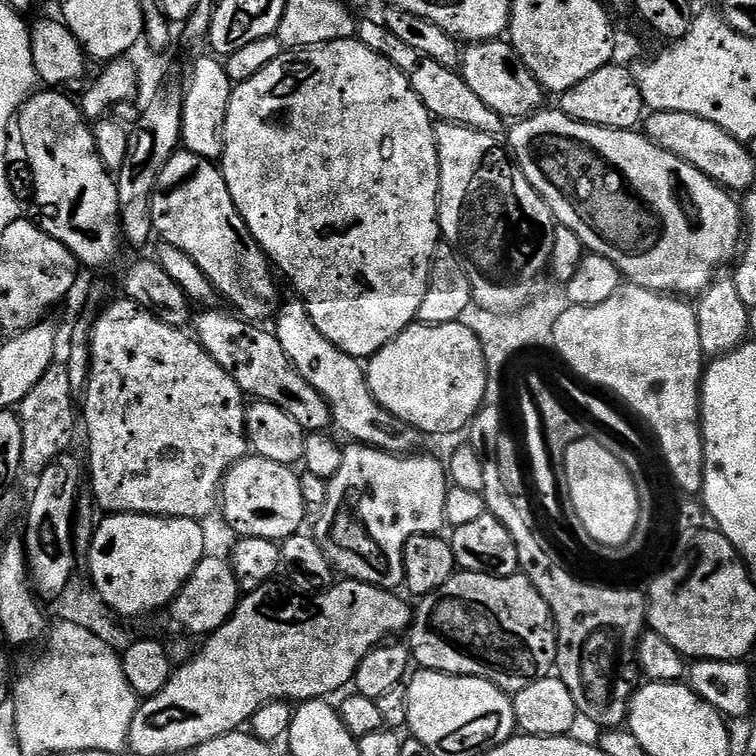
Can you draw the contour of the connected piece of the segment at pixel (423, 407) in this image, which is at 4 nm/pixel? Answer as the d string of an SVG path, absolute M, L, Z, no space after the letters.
M411 324L398 334L382 350L367 361L368 385L376 401L402 422L414 426L422 434L448 436L451 432L462 433L486 404L488 396L488 367L482 354L482 342L465 324Z

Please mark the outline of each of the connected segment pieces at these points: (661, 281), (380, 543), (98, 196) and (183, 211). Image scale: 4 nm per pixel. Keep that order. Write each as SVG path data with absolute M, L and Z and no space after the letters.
M541 110L532 116L524 117L523 120L515 121L506 132L506 137L508 136L507 147L510 149L515 163L519 164L520 169L526 174L530 186L534 186L534 190L538 190L538 194L542 194L546 206L550 206L552 216L556 219L557 224L574 230L574 234L578 234L578 238L584 243L588 252L598 254L602 258L610 258L610 262L614 262L614 266L618 266L621 277L625 281L642 286L651 292L675 294L680 298L696 298L712 285L714 277L723 269L720 268L723 264L729 263L728 265L731 265L737 259L742 243L742 213L737 197L728 189L715 184L709 176L702 174L702 170L690 166L682 158L662 150L654 141L639 131L626 128L603 128L597 124L583 124L581 120L570 118L565 112L548 111Z
M355 442L344 448L338 474L327 481L326 506L322 506L315 517L314 529L316 545L341 577L360 580L379 588L399 589L404 584L404 544L410 542L410 538L430 536L445 527L446 494L450 487L448 469L443 459L420 455L396 456L392 452Z
M37 90L18 113L20 140L32 171L32 192L40 211L38 223L42 231L62 242L81 265L100 268L119 254L122 245L116 181L113 173L102 166L102 158L98 158L92 124L84 119L79 103L60 92L63 91Z
M177 150L168 159L154 186L152 227L163 243L182 250L195 262L243 319L264 322L267 316L275 317L282 295L272 277L273 265L250 234L242 214L238 214L224 173L213 161L187 150Z

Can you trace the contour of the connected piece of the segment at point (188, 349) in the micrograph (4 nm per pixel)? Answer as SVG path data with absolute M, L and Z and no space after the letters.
M127 298L113 299L111 303L103 309L104 313L96 320L96 325L93 323L90 328L90 343L92 345L92 365L90 366L90 374L88 375L88 386L82 393L82 428L88 431L88 460L86 456L86 468L90 473L90 480L92 476L92 492L96 495L96 504L101 508L101 513L115 514L118 512L133 512L139 516L173 516L174 518L190 518L191 520L198 520L201 522L207 521L207 516L212 511L217 511L218 505L222 500L222 485L225 476L236 465L237 462L249 455L250 445L248 443L248 431L246 430L246 422L244 421L244 414L246 411L246 393L238 386L238 382L234 382L234 378L230 374L226 374L226 370L222 370L222 366L218 366L218 362L214 362L214 358L210 358L210 354L206 349L200 345L200 341L193 338L191 335L187 336L187 331L172 328L166 322L162 322L151 312L144 311L143 308L136 305L133 300Z

